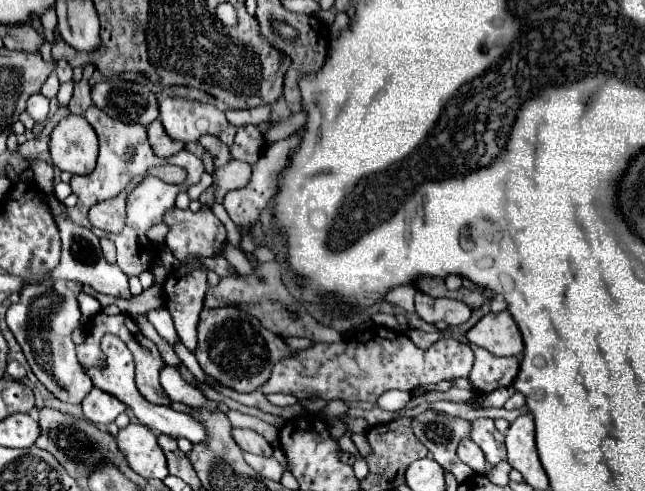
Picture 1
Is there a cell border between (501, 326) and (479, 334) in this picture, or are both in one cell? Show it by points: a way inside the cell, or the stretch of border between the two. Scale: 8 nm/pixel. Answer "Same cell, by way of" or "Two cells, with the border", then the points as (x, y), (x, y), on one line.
Same cell, by way of (490, 337)

